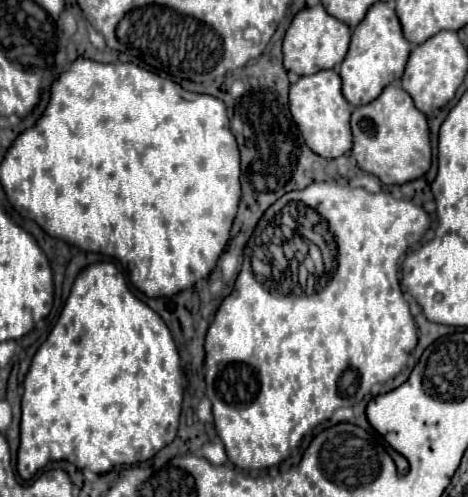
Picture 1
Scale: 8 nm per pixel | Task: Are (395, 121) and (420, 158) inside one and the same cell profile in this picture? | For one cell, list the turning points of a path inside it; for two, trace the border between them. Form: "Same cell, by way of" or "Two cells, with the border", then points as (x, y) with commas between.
Same cell, by way of (415, 155)

